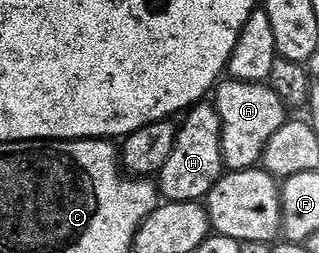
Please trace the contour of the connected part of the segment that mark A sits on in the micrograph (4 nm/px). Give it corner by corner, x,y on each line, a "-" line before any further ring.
222,80
215,87
215,105
221,121
221,147
226,171
251,170
260,163
267,140
283,128
287,107
272,86
264,82

